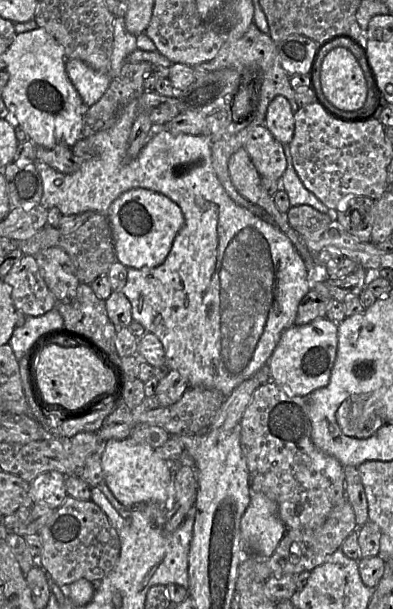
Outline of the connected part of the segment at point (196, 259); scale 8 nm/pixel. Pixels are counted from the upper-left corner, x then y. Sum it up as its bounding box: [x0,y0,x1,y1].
[34,99,310,398]

